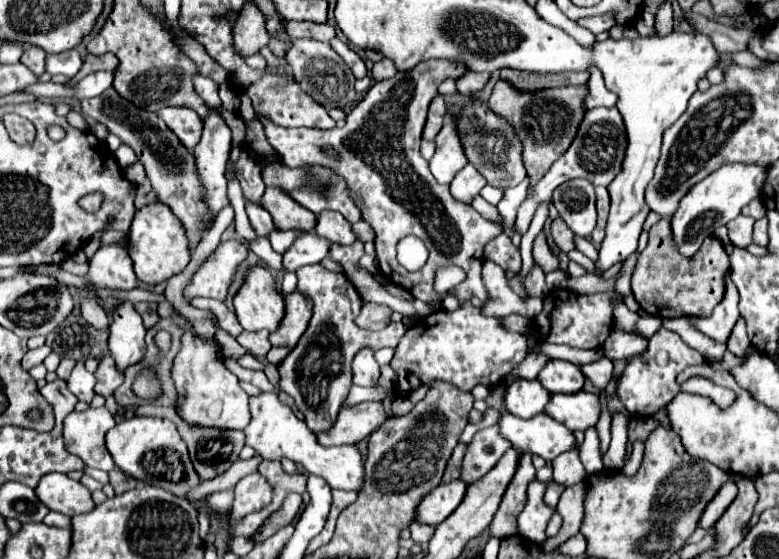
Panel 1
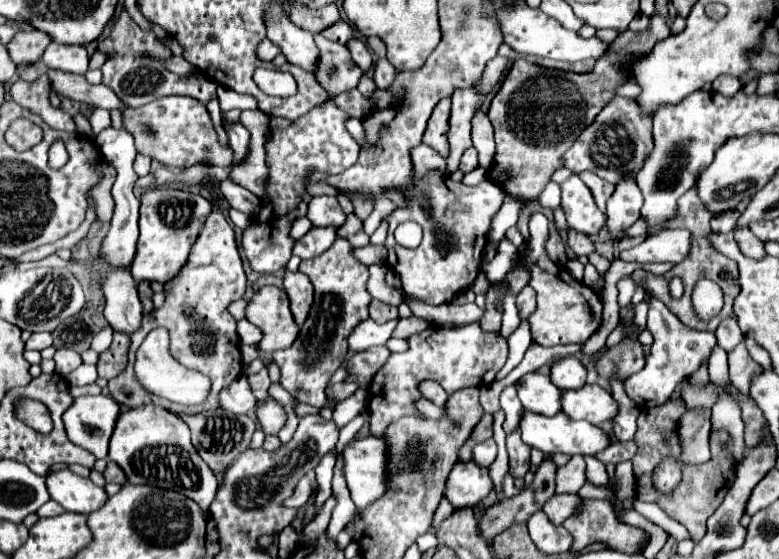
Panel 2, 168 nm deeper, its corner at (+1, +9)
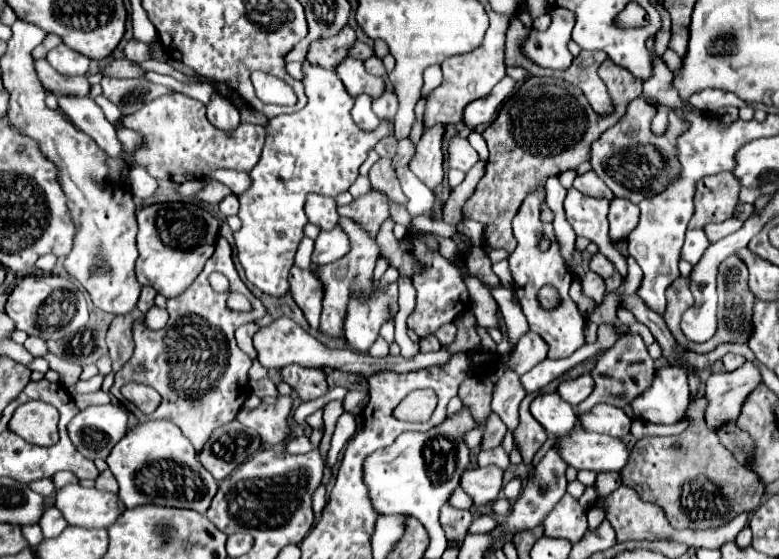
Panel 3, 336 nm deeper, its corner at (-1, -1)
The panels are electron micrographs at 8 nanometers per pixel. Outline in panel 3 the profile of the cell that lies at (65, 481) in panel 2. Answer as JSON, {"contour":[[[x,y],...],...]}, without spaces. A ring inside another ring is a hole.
{"contour":[[[81,485],[63,487],[57,493],[55,507],[63,513],[69,525],[87,529],[107,529],[125,511],[125,505],[117,495]]]}

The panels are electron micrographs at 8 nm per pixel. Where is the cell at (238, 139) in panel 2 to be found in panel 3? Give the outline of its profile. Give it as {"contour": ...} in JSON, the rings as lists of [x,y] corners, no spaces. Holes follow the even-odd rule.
{"contour":[[[213,93],[207,105],[207,119],[223,131],[231,131],[239,125],[239,109],[221,93]]]}

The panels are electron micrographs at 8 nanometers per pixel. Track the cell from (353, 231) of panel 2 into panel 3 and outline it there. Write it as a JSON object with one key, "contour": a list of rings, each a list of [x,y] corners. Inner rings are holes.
{"contour":[[[373,189],[367,195],[353,199],[349,205],[339,207],[337,213],[351,217],[353,221],[359,221],[361,225],[367,225],[367,231],[371,233],[371,237],[375,237],[381,223],[389,217],[389,203],[383,193]]]}

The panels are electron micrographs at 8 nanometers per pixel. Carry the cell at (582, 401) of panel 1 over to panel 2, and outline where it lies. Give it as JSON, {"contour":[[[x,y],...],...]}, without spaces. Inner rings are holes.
{"contour":[[[585,385],[581,389],[569,389],[561,395],[561,411],[577,421],[589,421],[593,425],[601,425],[603,421],[611,421],[617,413],[617,403],[611,393],[599,385]]]}

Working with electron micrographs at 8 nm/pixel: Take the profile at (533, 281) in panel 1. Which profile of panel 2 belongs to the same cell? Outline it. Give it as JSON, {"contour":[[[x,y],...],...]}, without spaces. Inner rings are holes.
{"contour":[[[523,287],[523,291],[517,295],[517,307],[519,307],[519,315],[521,317],[529,317],[535,309],[535,293],[533,287]]]}

